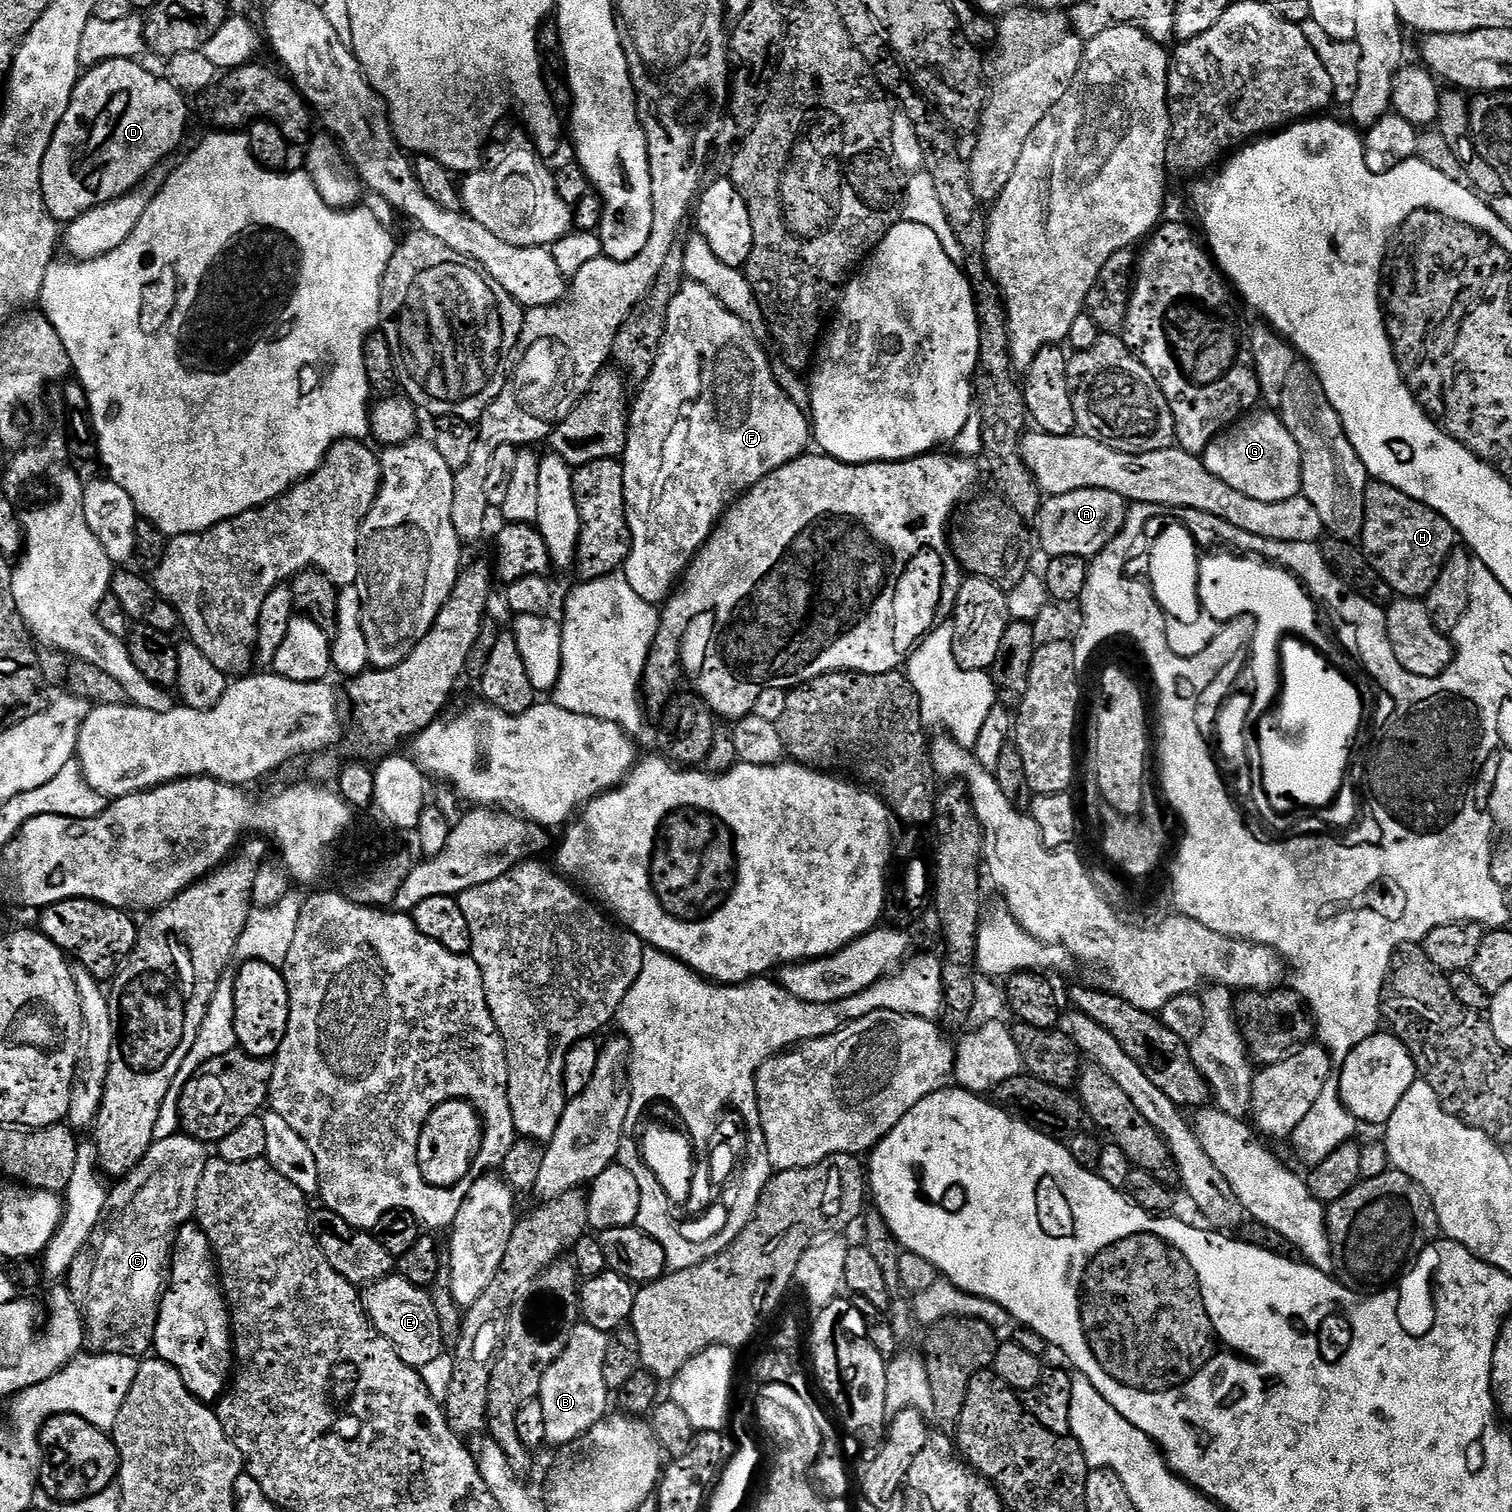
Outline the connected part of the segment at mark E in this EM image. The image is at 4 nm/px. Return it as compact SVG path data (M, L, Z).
M398 1274L367 1285L363 1289L364 1312L372 1322L372 1327L380 1331L392 1343L392 1347L411 1368L424 1370L440 1356L440 1343L446 1334L440 1328L440 1315L436 1312L436 1301L427 1291L402 1278Z

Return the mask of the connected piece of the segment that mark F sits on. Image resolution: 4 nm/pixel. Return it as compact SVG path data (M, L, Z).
M684 282L680 285L680 293L670 302L670 310L666 318L664 341L660 347L658 358L654 362L654 370L639 385L640 393L636 396L636 405L631 405L630 415L626 420L626 439L622 453L622 467L624 470L624 517L628 523L628 538L630 547L628 559L625 560L622 574L630 582L634 594L642 598L647 604L663 605L672 595L678 581L684 575L684 569L692 563L700 547L708 540L712 529L720 523L721 516L728 511L730 505L737 498L753 488L762 478L766 478L774 470L784 464L805 455L807 444L810 444L810 420L805 411L793 403L776 385L774 370L768 366L768 360L758 345L748 346L749 329L732 312L726 310L710 290L701 284Z

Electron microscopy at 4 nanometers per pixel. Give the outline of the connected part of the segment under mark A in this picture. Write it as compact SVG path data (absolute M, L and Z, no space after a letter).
M1101 488L1070 490L1070 494L1048 496L1035 518L1036 536L1045 557L1083 556L1094 558L1124 529L1130 504L1124 497Z

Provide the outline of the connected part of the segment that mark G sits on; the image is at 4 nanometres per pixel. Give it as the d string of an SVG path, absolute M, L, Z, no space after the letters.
M1264 410L1268 412L1253 411L1251 414L1245 415L1239 422L1231 425L1227 430L1220 433L1215 440L1210 441L1206 446L1206 450L1202 454L1202 459L1206 470L1210 470L1210 474L1214 474L1214 478L1222 478L1222 482L1226 482L1226 486L1230 486L1230 490L1238 490L1238 494L1246 494L1246 498L1258 498L1258 502L1286 502L1286 498L1294 498L1301 495L1302 489L1302 454L1298 442L1294 442L1294 434L1290 434L1290 430L1286 430L1284 421L1279 415L1272 410Z

